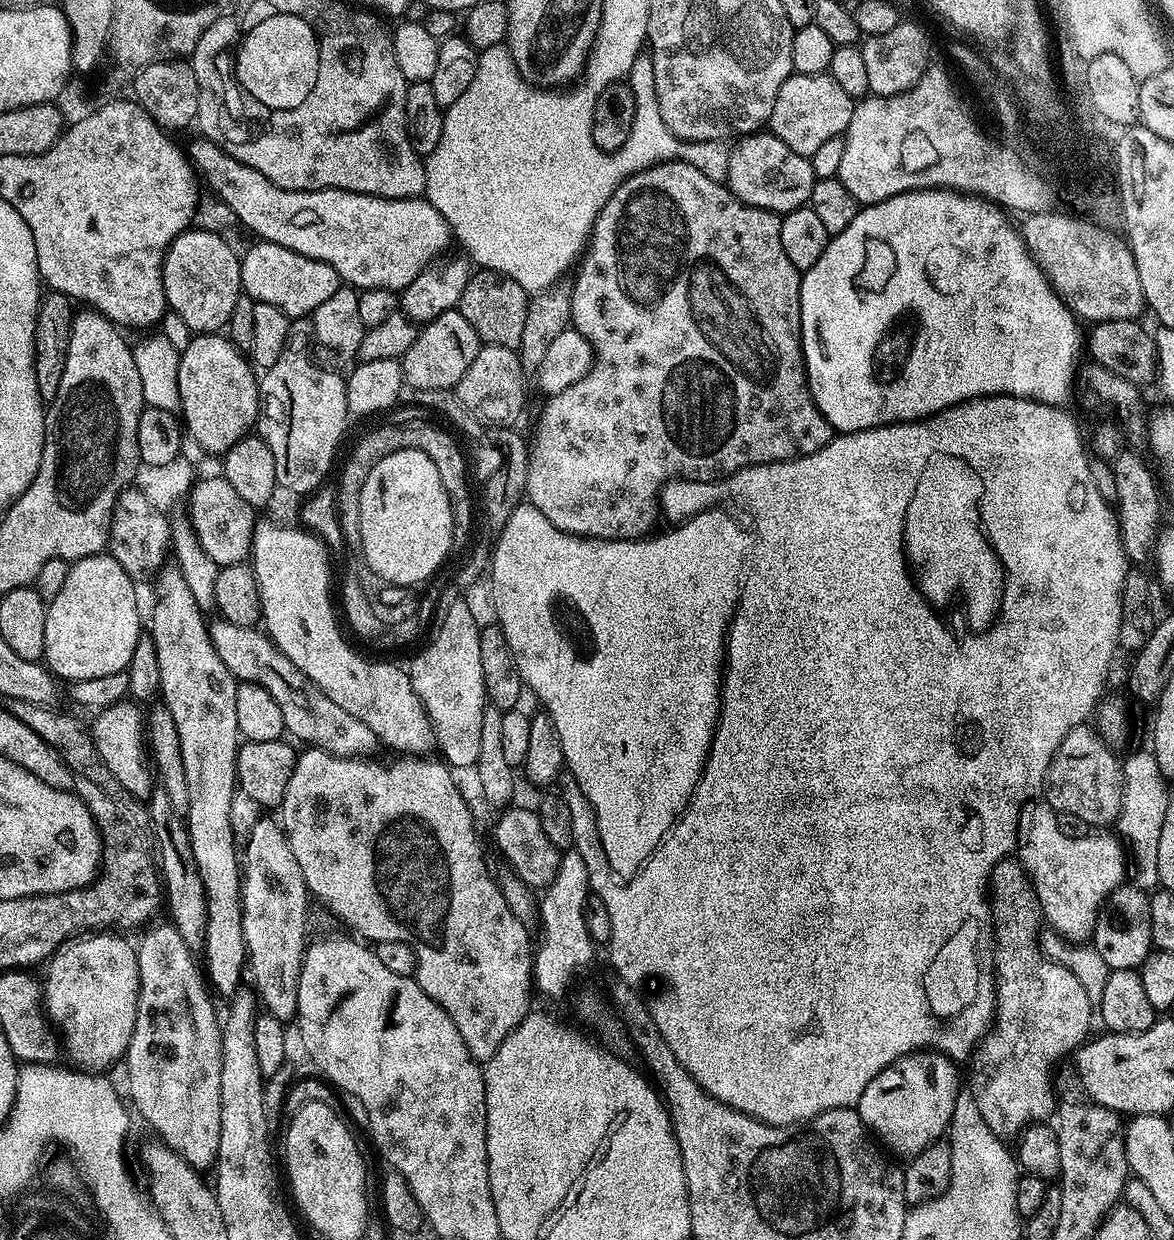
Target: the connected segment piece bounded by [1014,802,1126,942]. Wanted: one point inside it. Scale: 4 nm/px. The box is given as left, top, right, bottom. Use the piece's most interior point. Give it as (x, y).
(1073, 876)

